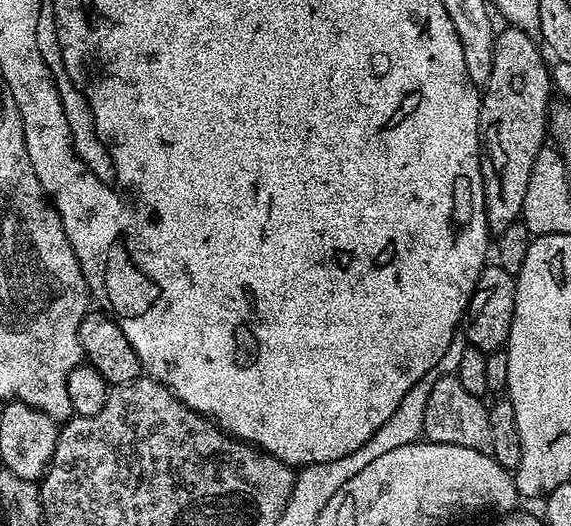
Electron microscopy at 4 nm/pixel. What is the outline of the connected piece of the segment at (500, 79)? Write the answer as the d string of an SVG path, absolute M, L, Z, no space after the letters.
M516 27L505 29L505 32L497 31L494 66L490 78L482 85L480 98L480 169L486 222L492 234L501 234L511 223L520 220L530 169L534 158L538 158L538 150L546 147L548 99L552 96L552 76L541 45Z

